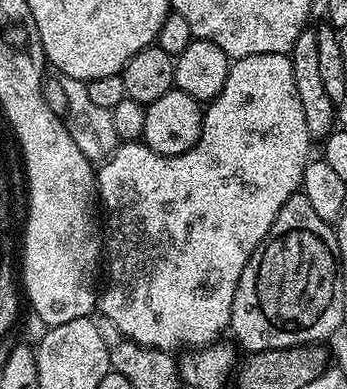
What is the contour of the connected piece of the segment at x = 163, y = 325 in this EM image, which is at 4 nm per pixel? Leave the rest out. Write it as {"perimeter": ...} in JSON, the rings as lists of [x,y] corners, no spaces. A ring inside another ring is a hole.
{"perimeter":[[[260,53],[259,55],[253,55],[252,57],[244,57],[243,59],[235,59],[231,62],[230,72],[228,73],[228,81],[224,81],[224,89],[215,97],[210,100],[208,106],[205,108],[202,116],[202,132],[200,137],[196,141],[196,145],[192,145],[192,149],[188,149],[184,153],[179,155],[161,155],[156,153],[147,147],[145,142],[142,141],[126,141],[119,146],[118,150],[105,160],[97,168],[96,171],[96,195],[102,203],[106,206],[106,215],[110,218],[110,236],[107,234],[104,239],[104,255],[108,260],[110,258],[110,272],[107,273],[106,279],[106,292],[103,290],[100,295],[100,312],[119,331],[119,336],[125,337],[131,343],[139,343],[145,347],[152,347],[155,351],[168,351],[171,353],[181,352],[183,349],[193,349],[195,347],[208,347],[211,343],[215,342],[219,338],[218,335],[223,330],[224,332],[230,326],[230,310],[232,309],[232,301],[234,300],[234,294],[236,293],[236,287],[240,281],[240,273],[244,273],[244,265],[248,265],[248,257],[252,257],[252,253],[257,247],[261,247],[266,235],[272,229],[272,225],[276,221],[276,217],[280,213],[280,209],[284,209],[284,203],[288,201],[288,197],[299,194],[302,186],[302,174],[306,168],[307,163],[312,158],[312,152],[310,152],[310,146],[312,146],[312,140],[308,133],[308,121],[304,121],[304,108],[300,106],[300,93],[296,93],[296,77],[292,77],[292,61],[289,55],[281,55],[280,53]]]}

